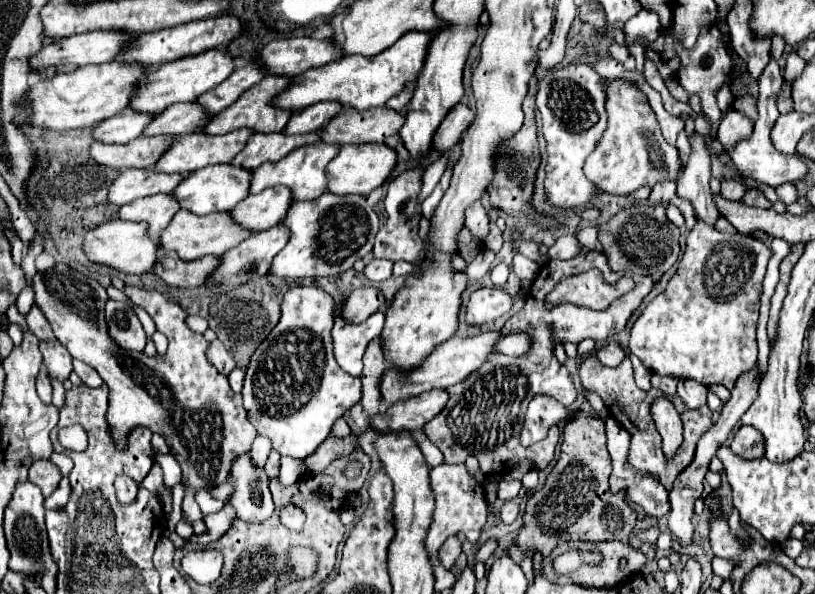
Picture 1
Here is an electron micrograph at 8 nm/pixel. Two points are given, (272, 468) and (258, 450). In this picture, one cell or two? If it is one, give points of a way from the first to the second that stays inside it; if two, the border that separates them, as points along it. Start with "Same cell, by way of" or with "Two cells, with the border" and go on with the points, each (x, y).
Two cells, with the border (264, 468), (268, 455), (271, 453), (271, 450)

